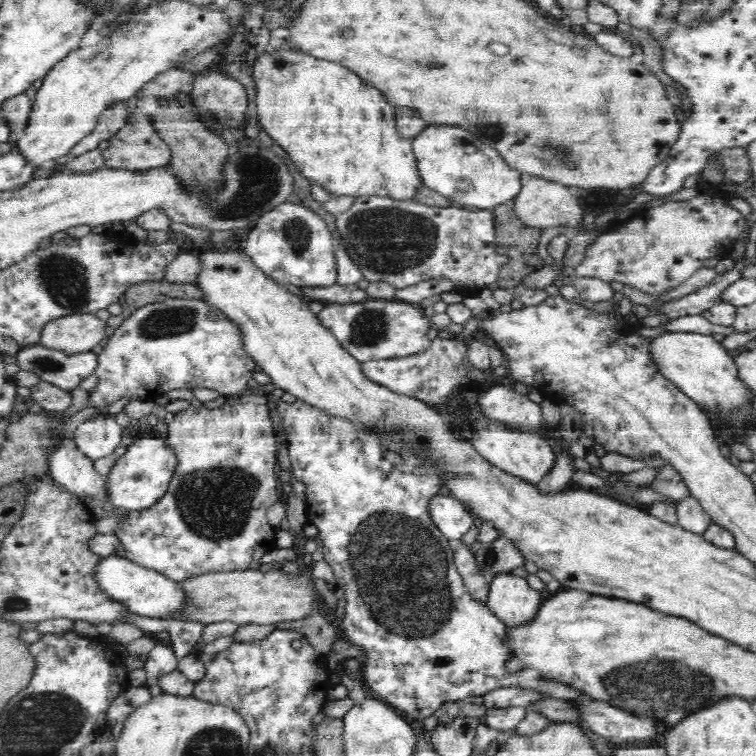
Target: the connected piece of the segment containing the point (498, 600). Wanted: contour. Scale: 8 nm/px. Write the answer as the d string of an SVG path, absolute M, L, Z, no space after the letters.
M503 571L491 579L487 606L497 614L507 627L530 620L538 611L544 594L528 583L528 578Z

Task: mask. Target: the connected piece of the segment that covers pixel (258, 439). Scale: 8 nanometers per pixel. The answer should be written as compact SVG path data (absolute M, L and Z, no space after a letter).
M247 391L238 396L229 397L221 407L216 409L210 410L205 405L201 405L199 408L190 406L175 413L173 420L169 423L167 439L169 440L169 445L173 446L173 449L177 452L179 465L167 493L153 507L146 510L131 511L126 520L120 523L119 527L115 530L116 536L120 537L126 551L126 559L143 568L160 572L162 575L178 581L178 583L184 583L208 573L250 569L253 561L260 560L266 552L274 550L277 546L277 530L268 523L266 510L274 502L278 502L278 492L276 491L276 485L279 482L277 478L278 443L276 442L276 436L277 434L274 433L274 426L272 425L272 416L270 416L270 404L265 393L258 395Z

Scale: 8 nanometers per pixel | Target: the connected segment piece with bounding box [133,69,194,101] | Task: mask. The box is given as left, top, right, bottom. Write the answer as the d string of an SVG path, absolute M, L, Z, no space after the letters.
M172 69L163 72L161 75L156 76L150 84L146 84L135 96L134 100L142 100L148 96L152 98L168 98L168 96L174 96L184 84L191 84L194 73L184 72L180 69Z

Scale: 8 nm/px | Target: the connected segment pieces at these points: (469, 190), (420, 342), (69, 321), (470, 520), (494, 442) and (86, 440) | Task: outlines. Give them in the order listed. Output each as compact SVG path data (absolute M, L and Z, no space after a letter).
M431 125L413 138L413 152L426 187L451 198L453 202L473 209L492 209L515 199L522 190L521 172L508 165L499 153L462 128Z
M370 297L358 302L324 304L323 309L315 315L320 326L330 331L330 334L334 335L334 340L338 341L338 345L350 353L358 363L373 359L406 360L409 356L421 355L428 351L433 343L433 340L428 337L430 327L434 327L430 312L415 303Z
M95 313L63 316L46 324L40 344L65 353L91 351L102 342L106 326Z
M450 494L436 495L430 503L430 512L436 526L451 543L458 542L472 526L479 524L471 507Z
M483 415L472 426L471 438L474 448L494 466L530 485L538 484L549 475L558 460L558 453L554 452L548 443L538 434L526 434L503 426L487 415Z
M101 413L82 421L73 432L77 447L92 460L112 454L129 440L129 430L116 422L116 417Z

